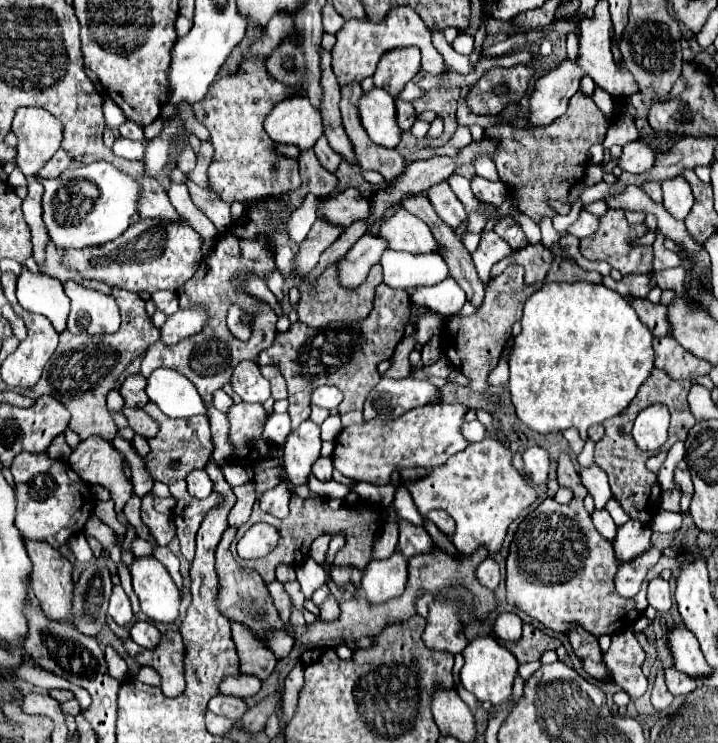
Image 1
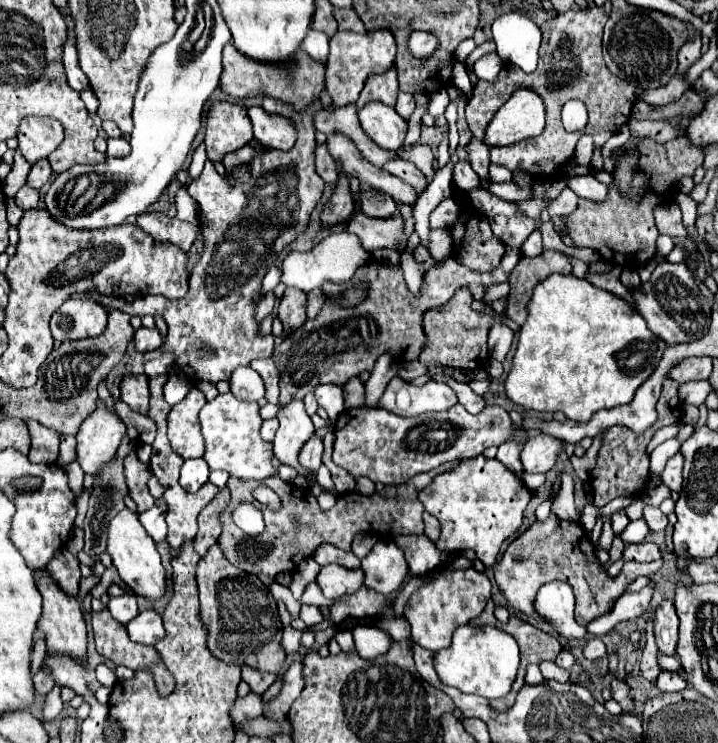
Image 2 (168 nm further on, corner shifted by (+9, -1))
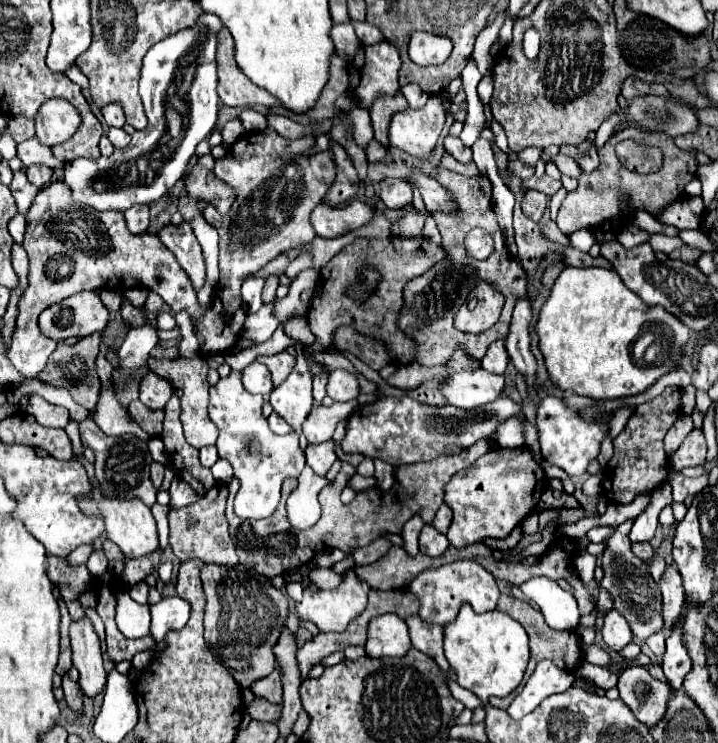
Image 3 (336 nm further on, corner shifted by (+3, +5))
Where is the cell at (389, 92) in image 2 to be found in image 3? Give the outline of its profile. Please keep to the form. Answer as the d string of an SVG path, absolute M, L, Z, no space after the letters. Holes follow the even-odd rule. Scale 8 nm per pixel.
M402 93L394 95L394 99L378 99L378 103L374 103L370 107L370 117L372 117L372 127L374 127L374 137L384 145L390 147L388 141L388 125L394 113L406 111L408 103L404 99Z

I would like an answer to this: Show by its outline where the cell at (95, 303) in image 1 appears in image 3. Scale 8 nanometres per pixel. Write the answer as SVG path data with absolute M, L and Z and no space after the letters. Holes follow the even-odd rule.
M82 291L64 299L62 303L50 305L38 317L38 327L42 335L54 341L102 333L106 323L108 309L92 291Z

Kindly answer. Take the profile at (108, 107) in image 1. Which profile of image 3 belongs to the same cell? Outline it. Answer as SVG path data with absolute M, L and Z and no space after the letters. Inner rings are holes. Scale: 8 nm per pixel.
M78 65L68 67L68 69L66 69L66 75L68 75L68 79L70 79L70 81L78 83L82 89L88 89L88 77L78 69Z

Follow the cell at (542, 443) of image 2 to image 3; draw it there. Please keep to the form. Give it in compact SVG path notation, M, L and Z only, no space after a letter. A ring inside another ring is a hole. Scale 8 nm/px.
M544 397L536 415L538 431L540 431L540 449L542 457L552 465L562 467L568 475L584 475L588 463L598 457L600 443L608 435L608 425L600 421L584 421L580 411L568 409L566 403L558 397Z

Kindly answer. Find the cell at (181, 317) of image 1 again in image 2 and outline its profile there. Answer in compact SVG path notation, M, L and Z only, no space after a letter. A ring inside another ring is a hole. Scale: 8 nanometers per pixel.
M140 327L134 333L134 345L136 345L138 353L146 353L146 351L158 349L162 345L162 333L158 331L158 327L152 327L152 329Z

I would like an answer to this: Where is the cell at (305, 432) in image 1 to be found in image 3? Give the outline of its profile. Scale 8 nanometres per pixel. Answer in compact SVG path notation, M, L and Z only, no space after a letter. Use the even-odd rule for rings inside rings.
M302 355L296 357L296 365L290 375L270 393L270 403L276 413L280 413L296 433L300 433L302 423L312 407L312 373Z

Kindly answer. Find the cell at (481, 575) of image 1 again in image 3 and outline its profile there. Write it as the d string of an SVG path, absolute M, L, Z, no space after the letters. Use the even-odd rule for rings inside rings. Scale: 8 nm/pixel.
M472 559L454 561L442 567L426 569L414 579L410 589L420 599L420 611L418 611L420 619L430 621L430 623L442 623L442 625L454 621L454 615L458 613L458 607L462 603L470 603L474 611L486 613L486 611L496 609L496 603L500 597L500 589L496 585L494 575Z

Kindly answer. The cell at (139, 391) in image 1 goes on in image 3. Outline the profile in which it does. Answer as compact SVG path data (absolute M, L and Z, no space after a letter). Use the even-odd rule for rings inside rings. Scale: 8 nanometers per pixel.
M148 371L140 383L140 401L150 409L164 409L170 397L172 397L170 383Z

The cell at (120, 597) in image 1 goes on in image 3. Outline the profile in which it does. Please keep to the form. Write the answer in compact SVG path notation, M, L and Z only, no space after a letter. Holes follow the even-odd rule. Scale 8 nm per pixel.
M142 581L142 583L136 583L136 585L130 587L130 597L132 597L134 601L138 601L138 603L144 605L144 603L148 601L148 589L150 589L150 587L148 587L148 583L144 583L144 581Z

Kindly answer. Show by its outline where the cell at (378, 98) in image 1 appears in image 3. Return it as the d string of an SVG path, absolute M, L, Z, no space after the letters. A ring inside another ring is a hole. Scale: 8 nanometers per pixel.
M434 95L422 109L408 109L390 121L390 145L412 157L428 159L442 133L448 109L442 95Z

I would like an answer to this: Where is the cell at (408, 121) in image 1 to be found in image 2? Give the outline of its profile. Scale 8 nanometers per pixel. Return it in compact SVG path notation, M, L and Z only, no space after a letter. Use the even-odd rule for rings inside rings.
M398 93L398 101L396 101L394 109L396 109L396 113L398 113L402 119L410 119L414 107L416 107L416 105L414 105L412 93Z

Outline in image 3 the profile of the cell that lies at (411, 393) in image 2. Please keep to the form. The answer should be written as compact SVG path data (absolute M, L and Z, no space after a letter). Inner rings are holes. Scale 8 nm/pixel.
M486 369L452 375L442 385L442 393L448 397L450 405L464 411L496 401L502 389L504 389L504 375L494 375L488 373Z

